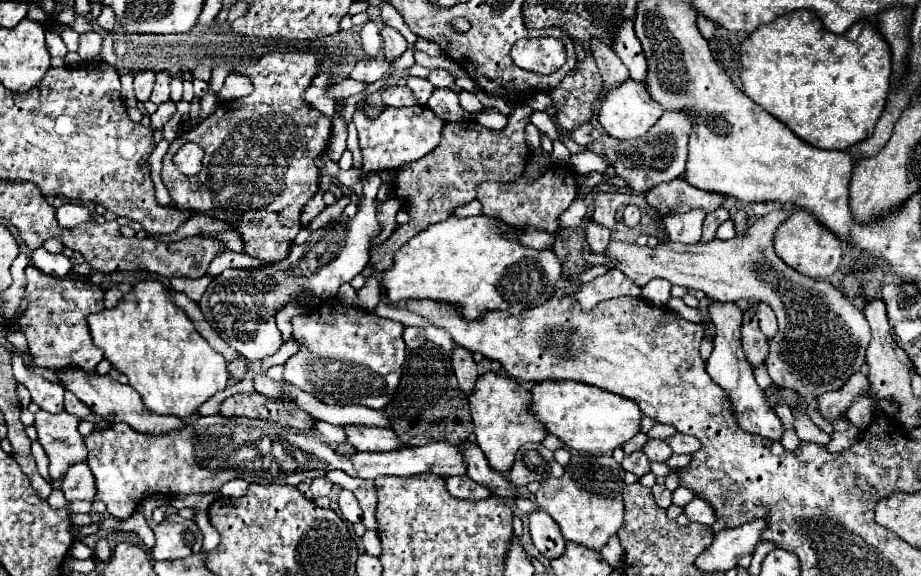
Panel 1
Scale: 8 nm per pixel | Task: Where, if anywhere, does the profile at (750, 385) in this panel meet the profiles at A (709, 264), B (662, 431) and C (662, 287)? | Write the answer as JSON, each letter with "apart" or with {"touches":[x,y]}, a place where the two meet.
{"A":{"touches":[727,301]},"B":"apart","C":"apart"}

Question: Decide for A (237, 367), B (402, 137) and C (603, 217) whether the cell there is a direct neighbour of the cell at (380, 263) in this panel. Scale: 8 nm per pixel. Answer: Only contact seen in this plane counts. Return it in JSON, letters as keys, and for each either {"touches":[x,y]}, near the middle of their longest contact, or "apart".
{"A":"apart","B":{"touches":[425,154]},"C":"apart"}

